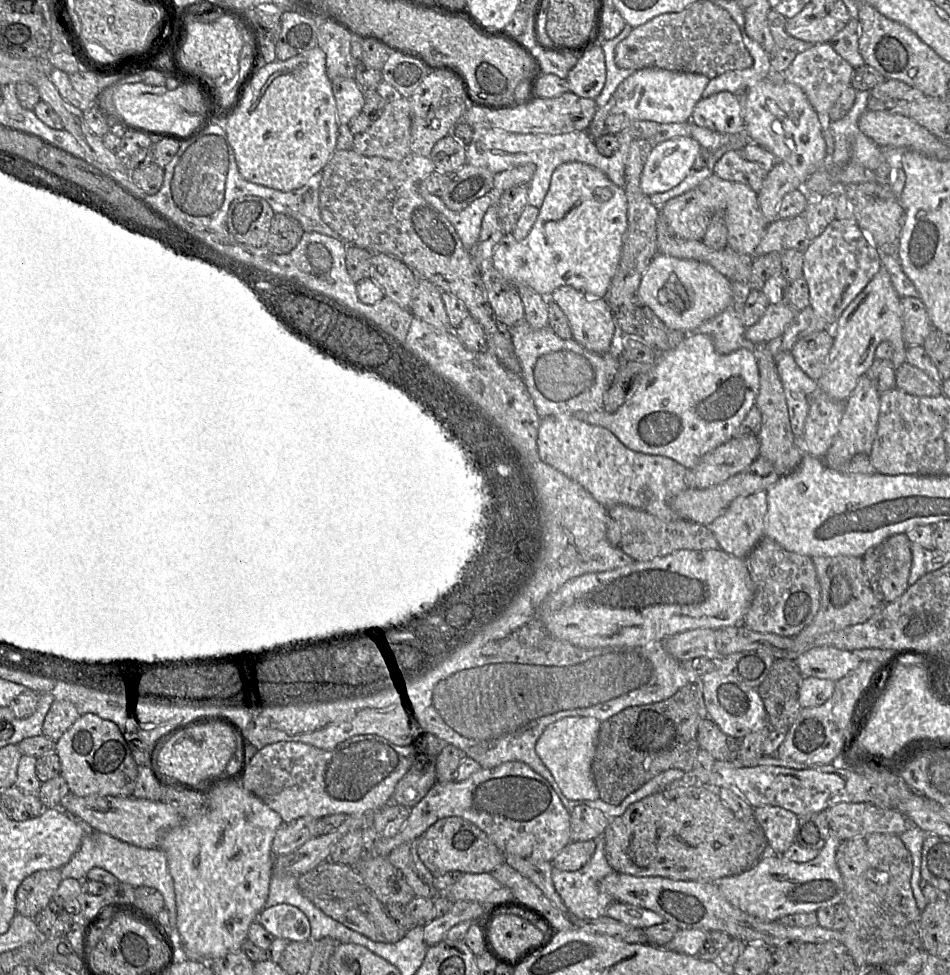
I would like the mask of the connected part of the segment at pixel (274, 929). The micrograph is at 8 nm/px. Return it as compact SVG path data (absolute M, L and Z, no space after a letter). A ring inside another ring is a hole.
M288 904L265 907L256 921L275 938L289 942L309 941L311 928L306 915Z

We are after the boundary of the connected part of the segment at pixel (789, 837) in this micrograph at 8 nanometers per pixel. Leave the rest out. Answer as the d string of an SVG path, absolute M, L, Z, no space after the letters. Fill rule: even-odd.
M777 806L754 808L754 817L768 842L768 852L781 855L794 843L799 817Z

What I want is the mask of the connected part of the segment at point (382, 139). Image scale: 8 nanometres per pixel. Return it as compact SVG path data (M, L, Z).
M409 98L387 102L381 115L372 121L369 128L354 136L352 149L364 156L378 156L400 162L411 153L411 103Z

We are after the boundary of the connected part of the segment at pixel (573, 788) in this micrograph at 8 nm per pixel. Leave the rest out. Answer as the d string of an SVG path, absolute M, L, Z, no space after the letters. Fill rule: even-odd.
M565 717L550 724L536 743L536 753L567 799L599 799L591 771L599 727L600 721L593 717Z

